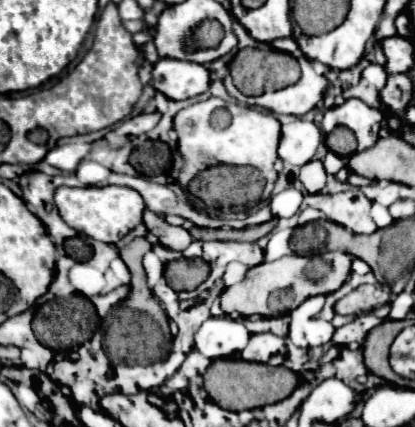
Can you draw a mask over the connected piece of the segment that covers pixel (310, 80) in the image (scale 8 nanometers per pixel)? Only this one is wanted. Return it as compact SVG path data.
M300 55L298 63L302 69L302 75L294 85L288 85L282 91L266 93L260 97L244 97L244 103L264 107L274 115L282 115L282 113L304 115L310 109L314 109L324 99L328 81L324 75L318 75L312 69L312 63L306 57Z

